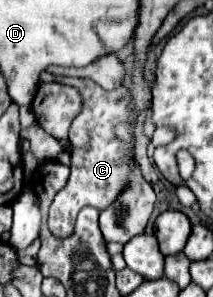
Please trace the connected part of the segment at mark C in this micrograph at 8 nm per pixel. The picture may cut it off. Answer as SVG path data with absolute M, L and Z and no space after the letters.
M44 72L40 76L40 80L42 82L54 80L54 82L72 86L82 96L82 112L74 118L74 122L70 126L70 142L72 142L70 144L72 146L70 180L64 186L64 190L60 190L54 198L54 202L50 204L50 218L48 218L50 230L56 236L66 238L68 234L72 234L72 226L75 225L80 208L94 206L98 210L104 210L128 186L128 172L132 170L134 158L130 158L130 154L124 148L124 142L120 142L120 138L116 136L114 130L116 130L118 124L130 124L130 122L132 122L132 126L136 124L134 114L128 110L132 94L124 86L108 92L92 80L54 76L54 74L48 74L48 72Z

